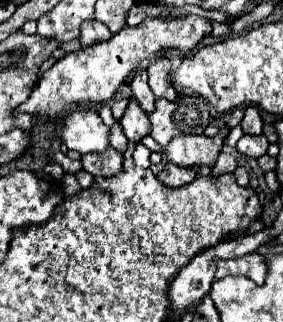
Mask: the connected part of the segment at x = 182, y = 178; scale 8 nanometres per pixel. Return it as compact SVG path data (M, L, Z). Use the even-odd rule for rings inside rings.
M166 163L164 171L158 175L158 179L168 185L168 187L182 187L190 181L194 181L196 177L196 167L178 167L178 165L170 165Z

